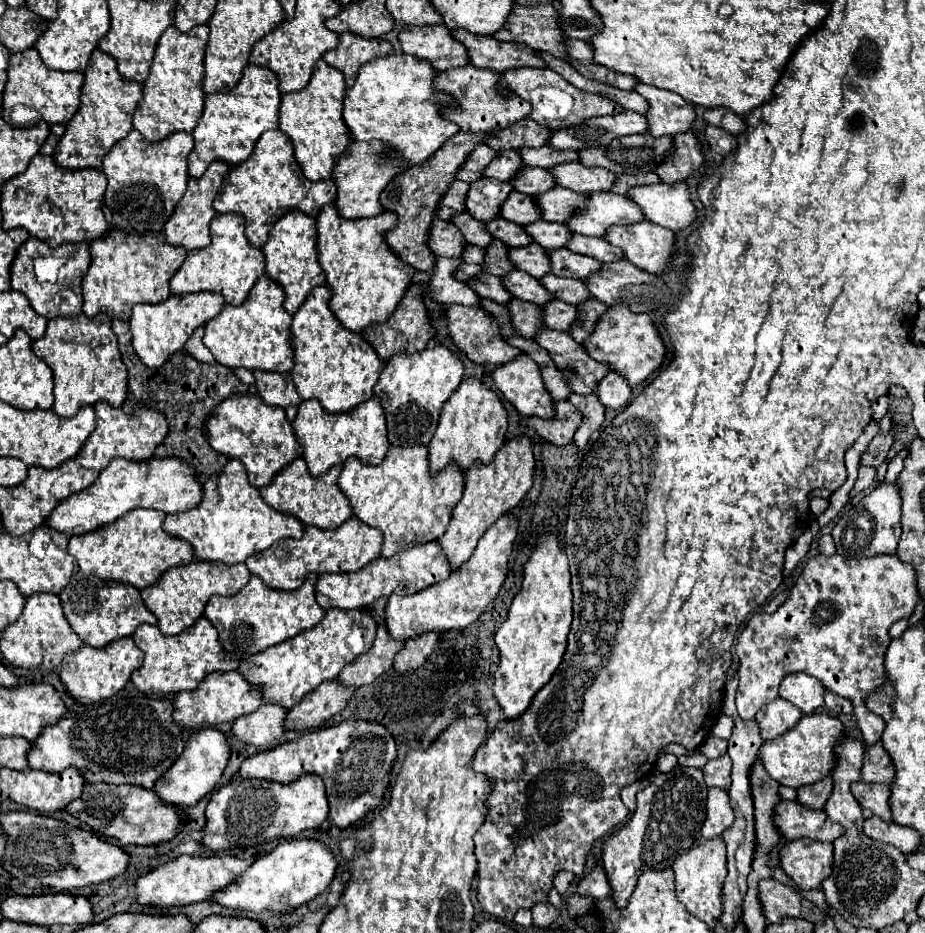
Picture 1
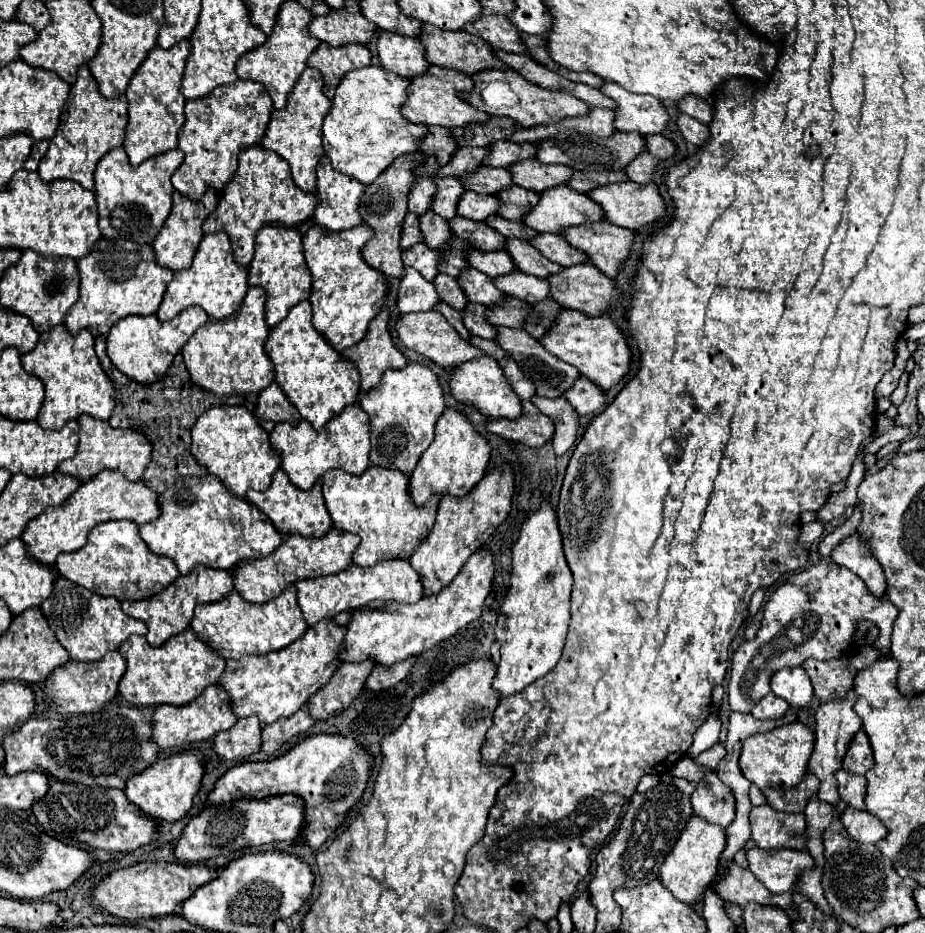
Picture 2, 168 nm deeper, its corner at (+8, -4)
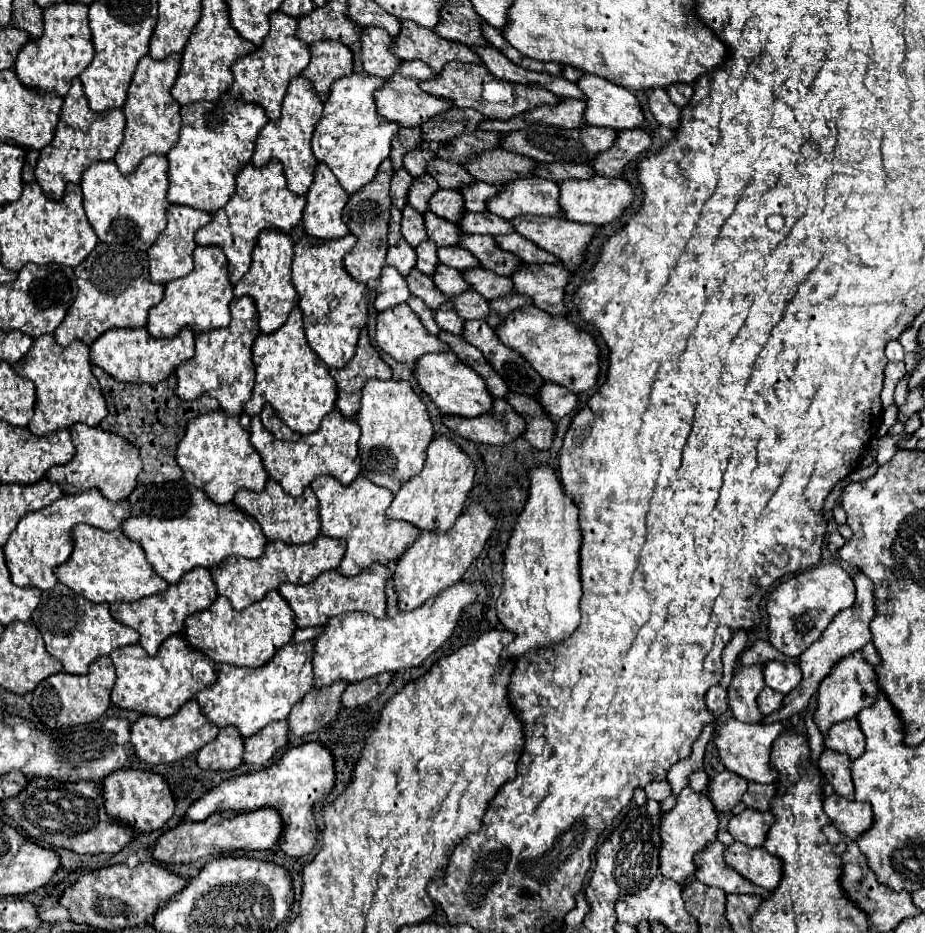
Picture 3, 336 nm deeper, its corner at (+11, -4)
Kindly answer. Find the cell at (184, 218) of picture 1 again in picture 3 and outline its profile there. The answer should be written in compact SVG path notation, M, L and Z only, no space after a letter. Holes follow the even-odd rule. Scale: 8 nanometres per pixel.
M171 204L167 208L167 228L157 236L153 246L147 250L149 254L149 272L151 280L159 284L167 284L171 280L177 280L193 270L193 250L195 250L195 232L205 226L211 220L209 212L195 210L191 206L181 206L181 204Z

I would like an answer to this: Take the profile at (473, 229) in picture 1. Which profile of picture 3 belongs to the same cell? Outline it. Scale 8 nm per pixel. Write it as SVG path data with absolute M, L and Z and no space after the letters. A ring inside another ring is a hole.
M413 206L403 208L403 224L401 224L403 238L415 248L423 240L427 240L427 230L425 230L425 220L423 214L417 212Z

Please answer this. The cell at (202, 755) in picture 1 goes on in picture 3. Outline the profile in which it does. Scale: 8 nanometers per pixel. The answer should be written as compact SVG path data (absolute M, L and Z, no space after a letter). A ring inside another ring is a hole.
M119 770L101 780L105 790L105 808L109 816L133 826L139 832L159 830L175 812L175 798L165 776L151 770Z

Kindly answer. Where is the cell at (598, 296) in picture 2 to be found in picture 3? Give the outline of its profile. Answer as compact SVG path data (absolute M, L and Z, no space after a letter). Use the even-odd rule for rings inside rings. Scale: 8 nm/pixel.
M523 264L513 276L515 292L533 298L533 304L555 316L565 316L565 288L571 272L563 264Z

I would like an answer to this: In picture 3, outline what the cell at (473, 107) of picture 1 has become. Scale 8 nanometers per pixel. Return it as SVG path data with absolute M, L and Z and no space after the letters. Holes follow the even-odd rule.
M403 62L401 70L397 70L397 74L393 74L393 78L389 78L387 84L381 90L377 90L377 94L375 94L375 104L377 104L379 114L383 118L391 118L391 120L399 122L401 126L421 126L429 118L433 118L445 110L451 110L455 106L453 102L427 94L419 88L421 82L433 78L435 74L437 72L433 68L427 68L423 62Z

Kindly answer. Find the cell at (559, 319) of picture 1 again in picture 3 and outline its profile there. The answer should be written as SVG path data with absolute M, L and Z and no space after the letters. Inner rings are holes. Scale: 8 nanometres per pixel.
M469 290L469 294L463 294L451 300L463 320L487 320L489 316L489 300L481 298L481 294L475 294L473 290Z

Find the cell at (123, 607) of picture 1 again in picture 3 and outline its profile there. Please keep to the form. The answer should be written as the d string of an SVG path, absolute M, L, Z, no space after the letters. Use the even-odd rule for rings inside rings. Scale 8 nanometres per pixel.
M59 582L51 590L43 592L31 622L39 628L49 654L57 656L57 660L63 662L63 668L69 674L85 674L89 670L89 664L99 656L109 656L115 648L139 642L137 630L117 622L111 616L107 602L93 604Z

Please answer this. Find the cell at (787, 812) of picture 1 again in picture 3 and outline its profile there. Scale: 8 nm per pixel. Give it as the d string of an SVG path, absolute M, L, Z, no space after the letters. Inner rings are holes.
M753 808L743 810L741 814L729 820L729 834L747 846L763 846L769 828L773 826L771 812L759 812Z

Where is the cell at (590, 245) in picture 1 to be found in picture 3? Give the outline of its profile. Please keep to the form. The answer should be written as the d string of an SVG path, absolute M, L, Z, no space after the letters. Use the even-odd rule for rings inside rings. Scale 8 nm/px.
M517 232L497 236L497 244L501 244L501 248L517 254L525 264L559 264L559 260L553 254L539 248L531 240L521 238L521 234L517 234Z

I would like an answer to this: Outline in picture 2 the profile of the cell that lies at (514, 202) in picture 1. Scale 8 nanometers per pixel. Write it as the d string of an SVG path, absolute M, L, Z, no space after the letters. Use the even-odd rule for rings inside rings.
M466 192L460 196L456 212L468 220L486 220L490 214L498 214L498 208L500 204L496 202L496 196Z

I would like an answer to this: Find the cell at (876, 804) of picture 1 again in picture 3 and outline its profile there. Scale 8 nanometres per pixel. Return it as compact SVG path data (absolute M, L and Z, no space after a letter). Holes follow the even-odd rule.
M825 748L819 758L819 768L833 786L835 794L845 800L855 800L853 778L851 778L851 760L845 754L833 754L833 750Z

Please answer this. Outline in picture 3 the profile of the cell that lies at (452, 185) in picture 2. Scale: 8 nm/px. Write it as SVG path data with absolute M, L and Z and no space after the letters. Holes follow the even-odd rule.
M425 174L425 176L417 178L413 182L411 190L409 190L409 196L407 196L409 206L413 206L419 212L427 212L429 210L429 200L437 190L439 190L439 184L431 174Z

